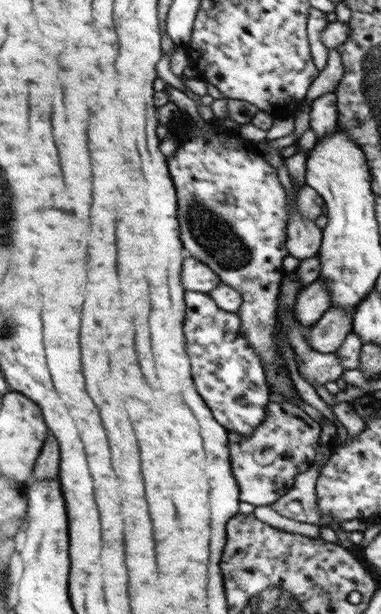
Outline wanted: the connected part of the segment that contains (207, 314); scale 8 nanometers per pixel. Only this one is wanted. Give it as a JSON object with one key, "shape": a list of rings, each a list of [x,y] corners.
{"shape":[[[191,290],[185,291],[185,309],[183,333],[196,391],[228,432],[249,435],[264,420],[270,392],[258,354],[240,332],[238,313],[222,310],[209,293]]]}

